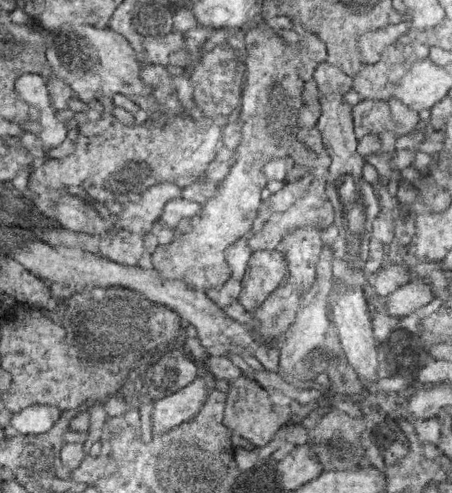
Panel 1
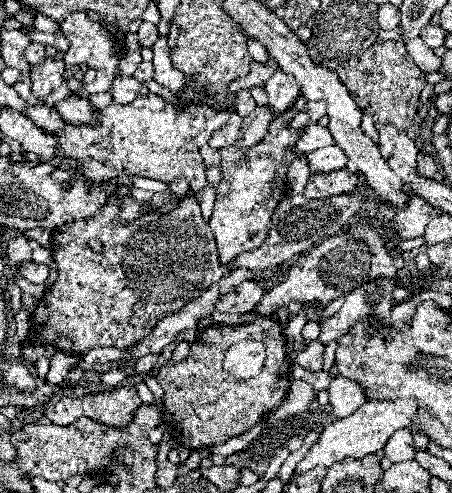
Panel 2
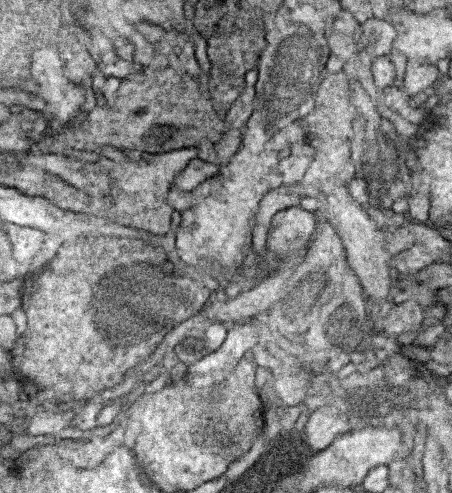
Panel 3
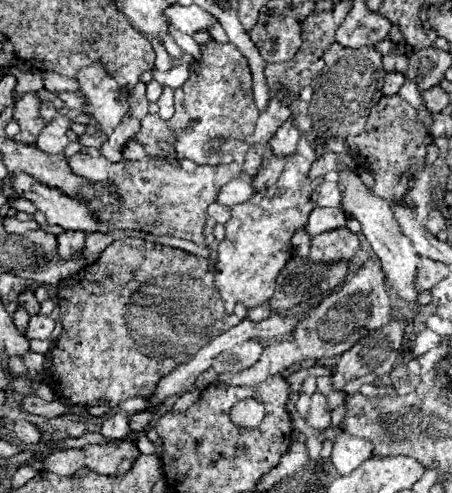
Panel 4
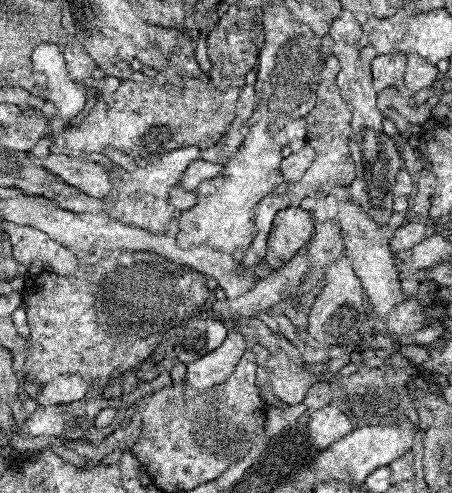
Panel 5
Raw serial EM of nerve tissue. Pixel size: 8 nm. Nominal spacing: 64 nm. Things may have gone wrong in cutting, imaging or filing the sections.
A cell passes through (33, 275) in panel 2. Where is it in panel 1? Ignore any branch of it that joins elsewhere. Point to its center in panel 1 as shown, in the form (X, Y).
(0, 381)

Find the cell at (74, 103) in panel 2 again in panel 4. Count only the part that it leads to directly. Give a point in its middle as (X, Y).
(97, 169)

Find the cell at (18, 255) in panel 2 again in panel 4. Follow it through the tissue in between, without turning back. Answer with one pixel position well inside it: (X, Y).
(26, 299)

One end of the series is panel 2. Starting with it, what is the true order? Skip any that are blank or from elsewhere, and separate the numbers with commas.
2, 4, 3, 5, 1

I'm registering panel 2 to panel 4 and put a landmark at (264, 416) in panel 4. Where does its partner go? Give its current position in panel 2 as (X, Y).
(264, 359)

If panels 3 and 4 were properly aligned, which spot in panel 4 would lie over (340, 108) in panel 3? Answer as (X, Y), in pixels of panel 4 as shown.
(391, 132)

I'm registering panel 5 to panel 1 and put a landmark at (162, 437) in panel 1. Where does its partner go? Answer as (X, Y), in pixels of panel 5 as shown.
(195, 400)

